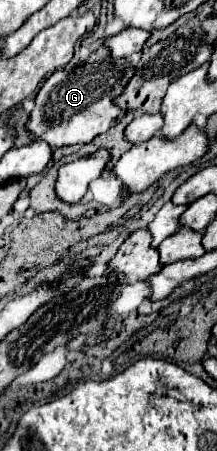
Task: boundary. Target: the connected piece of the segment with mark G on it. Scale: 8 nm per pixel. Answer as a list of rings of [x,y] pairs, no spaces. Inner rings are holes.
[[[106,47],[96,49],[84,65],[74,67],[72,71],[60,69],[54,71],[40,87],[34,99],[34,111],[26,123],[26,129],[40,141],[46,141],[52,149],[66,145],[90,143],[96,135],[114,127],[126,111],[118,109],[112,99],[122,93],[134,69],[126,59],[112,59]]]

